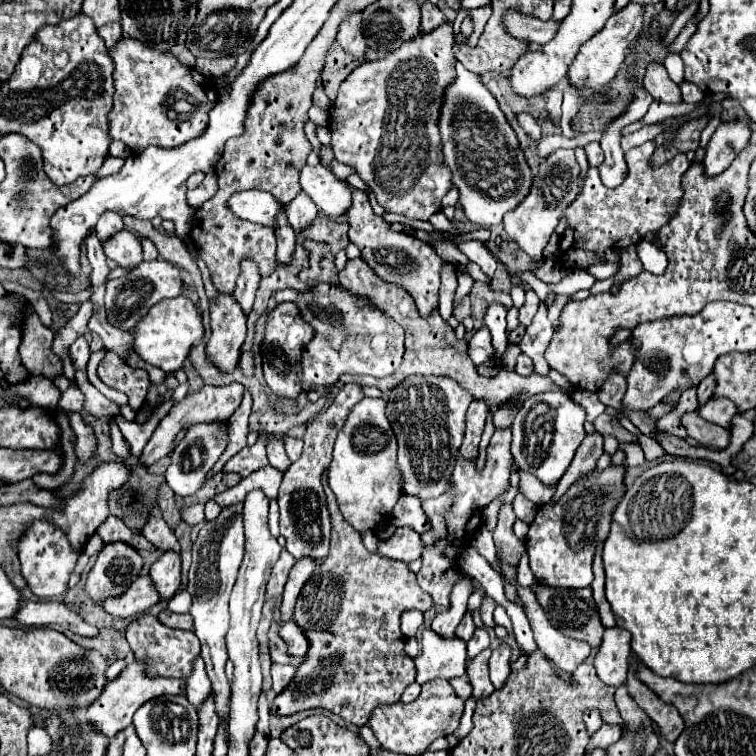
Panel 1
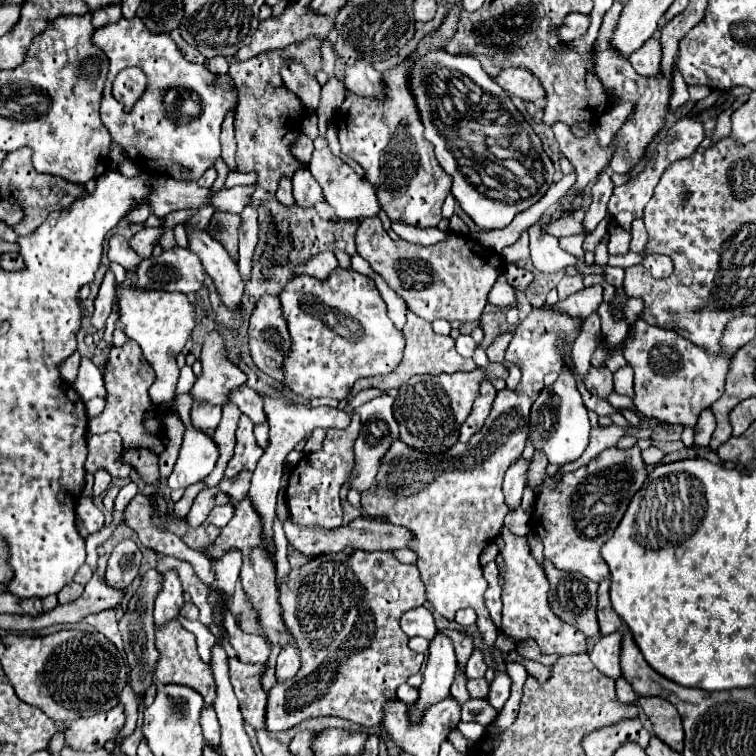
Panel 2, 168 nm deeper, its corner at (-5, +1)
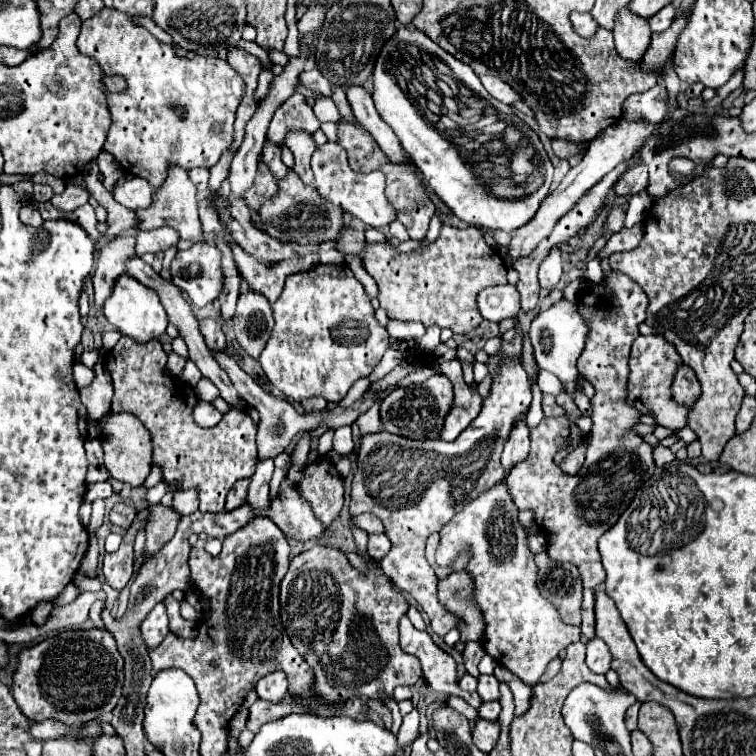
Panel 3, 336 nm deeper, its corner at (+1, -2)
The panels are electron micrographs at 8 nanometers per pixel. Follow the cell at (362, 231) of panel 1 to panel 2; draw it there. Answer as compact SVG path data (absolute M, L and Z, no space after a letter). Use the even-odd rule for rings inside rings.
M362 218L356 230L356 252L370 264L370 268L380 274L386 284L408 304L408 308L428 320L448 320L448 322L472 322L478 320L492 284L498 274L502 274L502 256L482 244L452 236L446 242L434 246L416 246L410 242L392 240L382 228L380 218Z

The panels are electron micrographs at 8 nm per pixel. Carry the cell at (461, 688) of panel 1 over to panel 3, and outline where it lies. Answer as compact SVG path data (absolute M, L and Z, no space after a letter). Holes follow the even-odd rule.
M480 675L478 677L478 693L482 701L496 701L500 699L500 683L494 675Z

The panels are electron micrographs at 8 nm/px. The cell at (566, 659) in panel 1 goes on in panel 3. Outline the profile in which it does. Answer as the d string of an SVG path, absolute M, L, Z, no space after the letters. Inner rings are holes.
M502 479L502 485L496 485L494 489L482 493L482 497L476 497L458 515L454 515L454 521L450 521L440 529L440 545L436 549L436 565L440 567L450 567L464 551L472 555L464 571L472 575L474 603L480 609L486 625L482 635L482 645L496 663L510 669L526 685L536 685L546 665L570 643L580 639L580 627L562 623L560 613L538 591L538 585L536 585L538 569L534 563L534 555L528 549L528 535L534 533L536 529L538 529L536 523L532 527L524 527L518 521L518 507L514 505L514 499L506 489L506 479Z

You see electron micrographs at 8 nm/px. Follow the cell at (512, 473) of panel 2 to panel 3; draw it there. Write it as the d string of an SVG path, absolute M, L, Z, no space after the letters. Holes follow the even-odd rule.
M518 421L518 425L514 425L510 437L506 439L504 445L504 453L502 453L502 467L510 469L512 465L516 465L516 461L522 461L528 453L528 445L530 445L530 427L524 421Z

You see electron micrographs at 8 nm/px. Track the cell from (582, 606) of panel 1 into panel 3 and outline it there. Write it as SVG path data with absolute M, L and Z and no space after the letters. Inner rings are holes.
M536 553L538 565L538 589L544 599L548 599L564 623L580 625L580 603L582 603L582 581L574 565L550 561L548 553Z

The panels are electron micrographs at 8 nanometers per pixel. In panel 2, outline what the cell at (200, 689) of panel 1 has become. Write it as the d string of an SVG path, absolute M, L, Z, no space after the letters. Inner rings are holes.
M204 706L202 712L200 712L200 724L202 724L202 730L204 730L204 738L210 746L218 748L220 744L220 726L218 726L218 720L216 720L216 712L212 706Z

